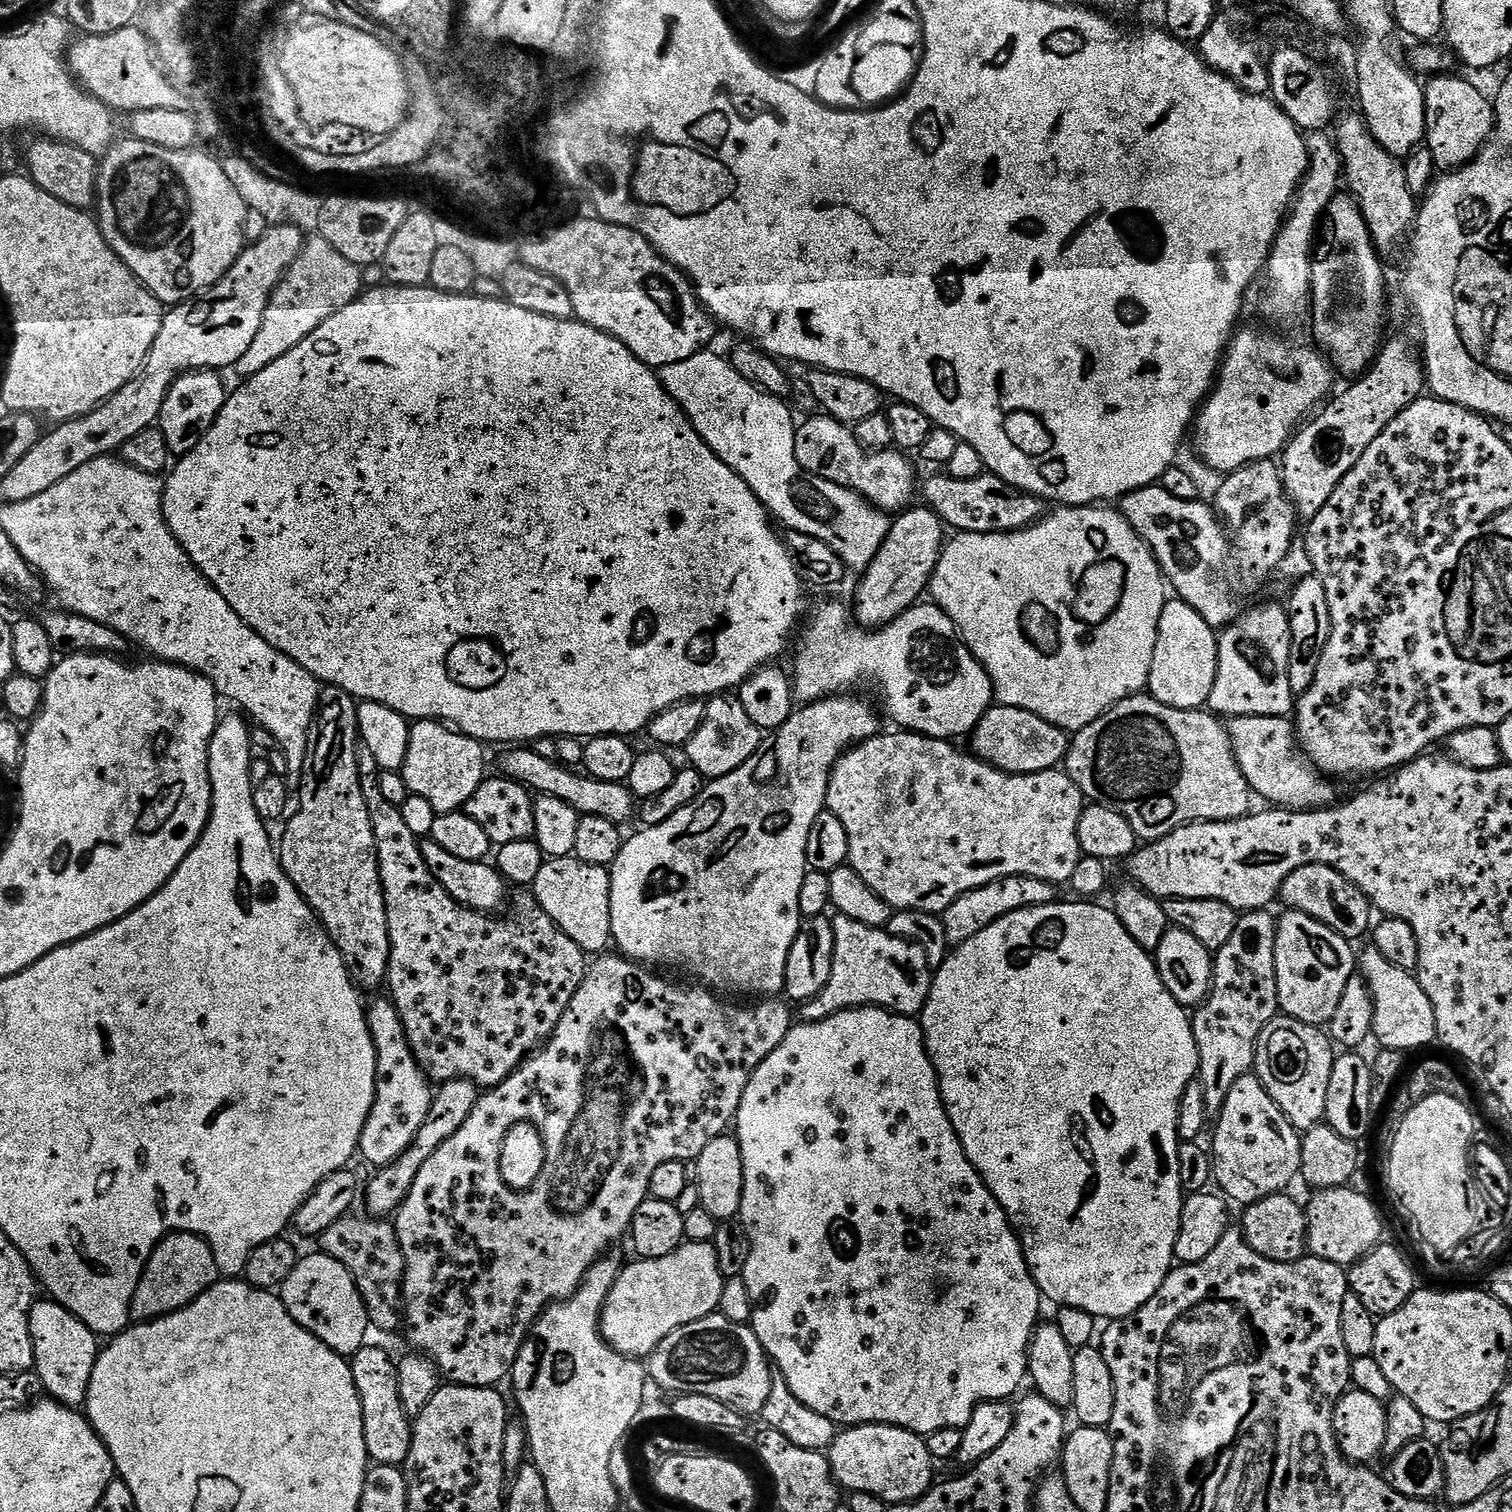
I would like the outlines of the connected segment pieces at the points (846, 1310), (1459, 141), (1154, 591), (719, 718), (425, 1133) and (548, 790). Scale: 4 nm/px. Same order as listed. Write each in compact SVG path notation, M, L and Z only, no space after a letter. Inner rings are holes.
M869 1006L867 1008L848 1008L844 1012L828 1016L825 1020L819 1020L813 1024L797 1023L786 1034L786 1038L782 1038L779 1046L761 1062L758 1070L754 1070L754 1074L746 1086L746 1094L742 1094L740 1108L736 1111L734 1135L740 1142L742 1166L744 1167L744 1189L742 1190L742 1206L738 1219L750 1238L750 1258L746 1262L746 1270L743 1275L746 1290L750 1290L750 1298L755 1304L752 1309L750 1327L764 1348L764 1352L768 1355L769 1361L774 1365L775 1371L782 1374L786 1386L790 1386L790 1390L794 1394L794 1398L798 1398L798 1402L810 1406L810 1410L822 1414L822 1418L830 1418L830 1422L834 1422L837 1426L889 1424L917 1432L919 1436L927 1438L938 1430L964 1429L970 1422L970 1414L974 1414L974 1410L984 1400L1007 1401L1012 1398L1008 1396L1014 1395L1016 1387L1023 1380L1025 1383L1028 1376L1028 1347L1032 1341L1032 1333L1036 1331L1038 1321L1041 1319L1041 1317L1039 1318L1040 1304L1042 1305L1040 1288L1030 1274L1028 1263L1024 1261L1024 1251L1020 1245L1020 1239L1016 1236L1016 1231L1012 1229L1008 1215L1002 1210L1002 1206L996 1201L994 1194L990 1194L990 1190L982 1182L978 1170L974 1170L970 1158L966 1158L966 1154L962 1150L960 1135L954 1130L940 1097L940 1084L936 1081L936 1071L932 1065L932 1059L928 1057L928 1049L924 1046L923 1027L913 1017L899 1016L896 1012L889 1012L886 1008Z
M1441 74L1427 81L1424 89L1426 102L1426 146L1434 154L1437 169L1455 170L1469 164L1488 143L1496 127L1496 110L1491 99L1488 100L1468 80L1459 80L1453 74Z
M1060 506L1056 513L1045 515L1030 528L1021 532L956 532L945 543L940 553L936 573L932 576L930 596L936 607L941 608L954 622L954 626L964 639L964 645L978 658L980 665L992 679L992 695L997 705L1030 710L1046 722L1075 734L1081 728L1090 726L1103 712L1128 696L1143 693L1148 687L1150 662L1154 662L1154 642L1158 642L1158 618L1166 603L1166 581L1160 571L1160 563L1152 555L1152 549L1126 522L1124 515L1112 506Z
M736 694L713 696L704 705L704 721L698 734L686 745L687 763L698 769L706 778L725 776L745 764L760 748L762 731L746 714L740 697Z
M447 1080L446 1083L435 1089L430 1114L426 1118L426 1122L422 1122L422 1130L418 1130L414 1142L399 1158L386 1167L377 1169L373 1173L374 1178L365 1185L365 1211L370 1216L386 1218L399 1209L401 1202L408 1196L414 1179L418 1176L418 1170L422 1170L422 1166L426 1166L426 1158L430 1158L430 1154L434 1154L434 1150L438 1150L438 1146L442 1146L442 1142L446 1142L446 1138L458 1134L462 1122L466 1122L466 1118L470 1118L470 1110L474 1110L481 1095L481 1089L477 1088L472 1080Z
M512 746L501 752L504 753L500 756L499 775L518 781L533 793L558 798L562 802L566 802L581 816L606 818L618 825L623 825L624 820L630 819L631 816L633 819L638 800L629 790L627 783L615 784L596 780L594 777L581 774L556 760L542 758L542 754L538 754L530 746Z

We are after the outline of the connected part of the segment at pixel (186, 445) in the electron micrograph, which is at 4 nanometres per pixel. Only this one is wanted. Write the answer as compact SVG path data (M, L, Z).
M201 370L185 372L177 376L166 394L166 402L162 402L158 427L166 438L166 446L173 457L185 456L214 426L218 414L222 410L225 400L228 399L229 389L224 389L220 381L221 373L216 370Z

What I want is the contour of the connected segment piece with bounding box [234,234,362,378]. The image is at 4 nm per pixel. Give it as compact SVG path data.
M319 234L309 235L305 239L304 249L272 291L266 314L262 314L262 326L258 326L258 334L250 350L238 358L235 375L247 378L258 374L270 366L270 362L294 350L298 342L310 338L310 334L314 334L326 318L338 314L342 306L350 306L350 302L354 302L362 292L361 269L361 265L342 258L342 254L338 254L338 250L334 250L334 246L330 246L330 242L323 240Z

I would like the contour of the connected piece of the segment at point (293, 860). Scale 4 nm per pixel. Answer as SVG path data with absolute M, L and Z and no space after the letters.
M325 687L320 694L320 703L316 706L316 717L312 719L312 727L308 729L308 749L306 750L306 762L304 763L304 773L298 791L301 800L301 810L294 818L290 818L284 825L284 837L278 840L278 855L280 864L284 872L294 882L294 886L304 895L304 900L314 909L320 918L320 923L324 925L328 936L336 944L336 949L342 954L344 965L348 967L348 974L361 989L376 988L385 983L388 978L388 963L390 962L390 934L388 933L388 919L386 918L386 902L384 901L384 891L380 881L380 867L376 861L376 843L374 842L374 830L370 822L370 814L366 802L362 798L362 786L360 785L360 775L358 774L358 758L356 749L358 747L358 733L356 731L356 710L357 701L352 699L346 690Z

